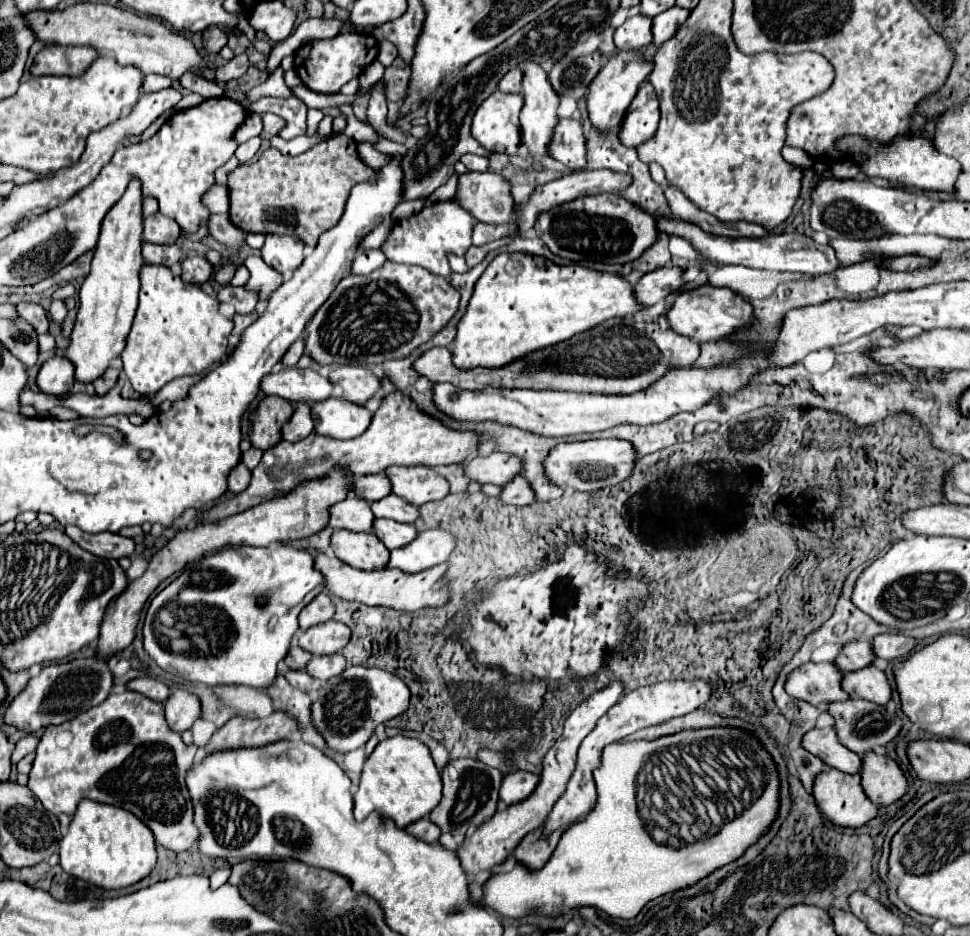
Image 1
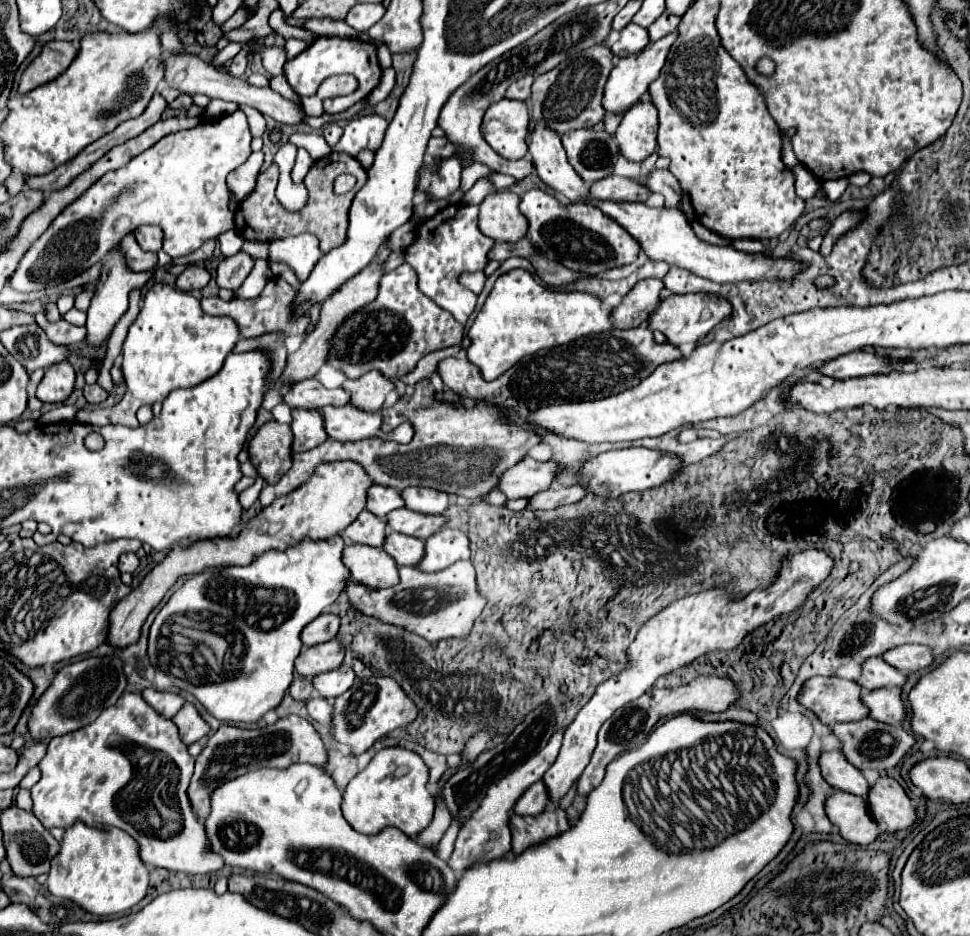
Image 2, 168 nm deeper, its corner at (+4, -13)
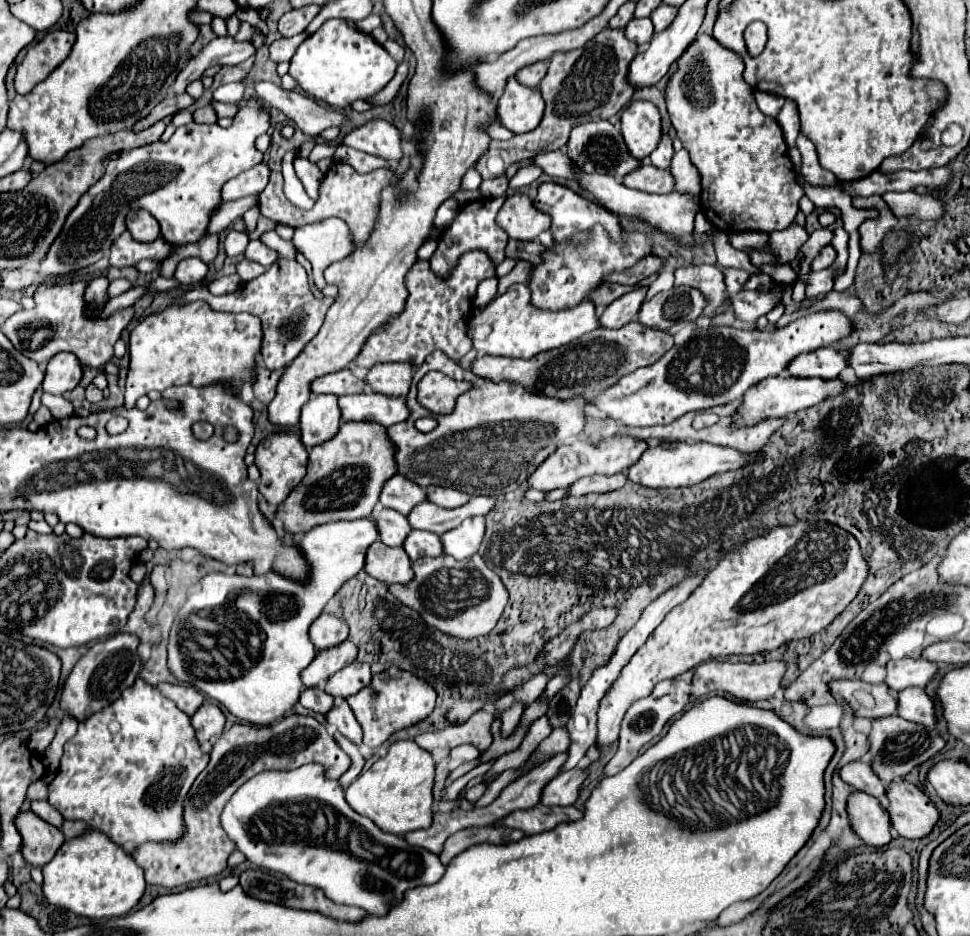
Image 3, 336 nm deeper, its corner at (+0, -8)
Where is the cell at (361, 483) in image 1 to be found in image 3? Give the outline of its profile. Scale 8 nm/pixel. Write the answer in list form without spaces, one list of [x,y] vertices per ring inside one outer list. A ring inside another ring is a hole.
[[[400,474],[392,476],[384,488],[382,488],[382,494],[380,494],[380,502],[382,506],[386,508],[392,508],[400,514],[408,514],[416,504],[420,504],[422,500],[426,498],[426,492],[410,482],[408,478],[402,478]]]

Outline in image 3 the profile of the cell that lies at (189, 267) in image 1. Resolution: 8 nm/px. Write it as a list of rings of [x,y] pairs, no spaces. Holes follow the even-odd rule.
[[[186,258],[178,264],[174,278],[184,286],[196,286],[208,274],[208,266],[200,258]]]

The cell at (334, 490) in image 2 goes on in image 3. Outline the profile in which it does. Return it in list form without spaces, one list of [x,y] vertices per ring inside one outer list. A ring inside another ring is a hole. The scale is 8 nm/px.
[[[342,422],[340,432],[330,442],[312,448],[308,458],[308,470],[288,498],[278,506],[276,518],[282,520],[284,530],[292,534],[308,532],[310,528],[336,520],[368,518],[382,484],[396,474],[394,450],[386,442],[386,428],[370,422]]]

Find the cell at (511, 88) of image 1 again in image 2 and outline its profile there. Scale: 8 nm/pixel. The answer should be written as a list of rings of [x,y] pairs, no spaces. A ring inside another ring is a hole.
[[[526,75],[526,77],[518,79],[518,81],[514,81],[514,83],[508,87],[506,97],[526,101],[526,99],[530,97],[530,87],[532,87],[532,83],[534,83],[534,77],[532,77],[532,75]]]

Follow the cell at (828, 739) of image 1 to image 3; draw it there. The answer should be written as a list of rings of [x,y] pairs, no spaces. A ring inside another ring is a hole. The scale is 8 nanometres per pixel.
[[[852,760],[852,762],[844,764],[838,770],[838,774],[852,788],[856,788],[860,792],[866,792],[866,794],[870,794],[870,796],[874,796],[878,800],[884,800],[886,788],[882,786],[880,778],[870,770],[870,764],[862,762],[862,760]]]

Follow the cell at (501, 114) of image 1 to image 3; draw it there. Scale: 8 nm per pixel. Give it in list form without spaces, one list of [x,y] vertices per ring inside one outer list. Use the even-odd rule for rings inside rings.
[[[510,78],[496,104],[496,122],[514,134],[526,134],[538,126],[542,110],[544,102],[538,90],[526,88]]]

